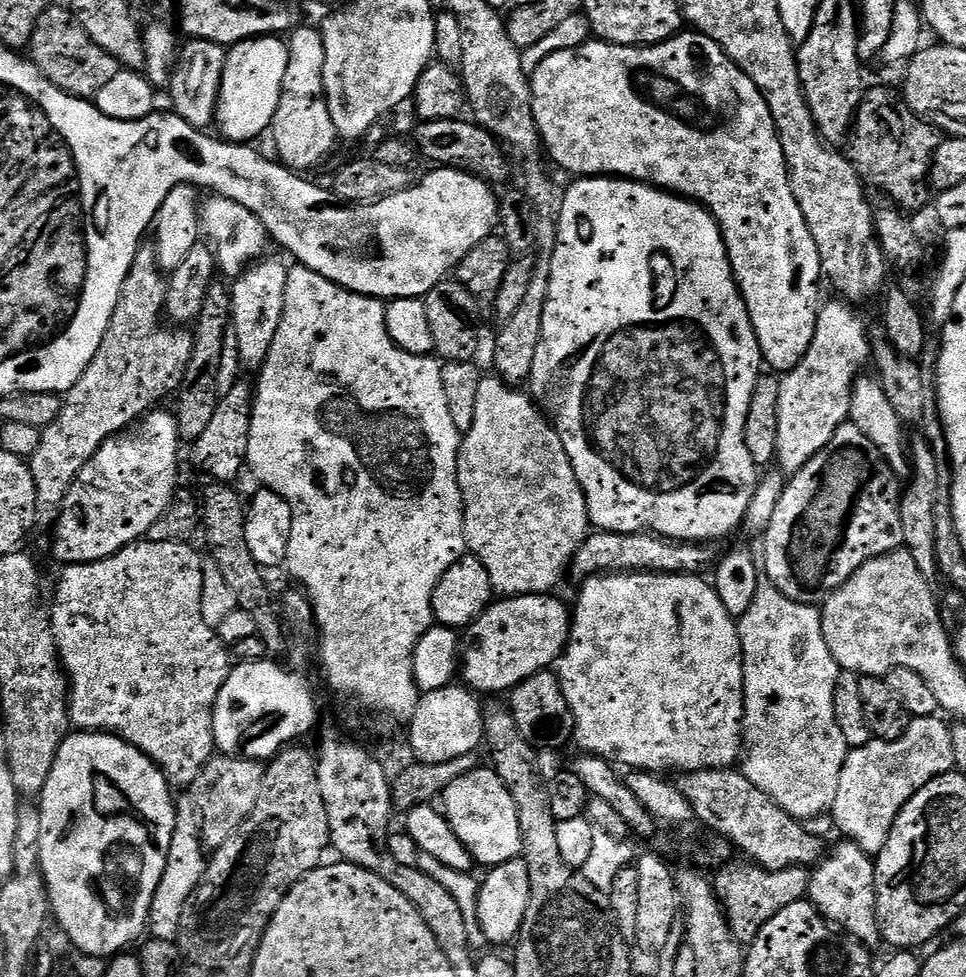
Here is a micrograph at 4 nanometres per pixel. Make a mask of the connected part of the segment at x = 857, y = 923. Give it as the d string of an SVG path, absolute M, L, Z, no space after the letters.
M840 843L844 844L836 844L833 848L831 845L824 859L811 869L806 899L829 925L840 927L856 942L869 946L878 940L880 926L876 917L876 866L873 857L856 844Z

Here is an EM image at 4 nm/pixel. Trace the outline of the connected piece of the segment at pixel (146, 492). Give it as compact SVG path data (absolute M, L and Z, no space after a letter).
M153 410L149 412L147 416L143 417L143 419L135 425L134 431L131 434L117 434L113 436L112 439L107 440L90 458L90 462L86 462L86 466L83 470L77 474L75 482L70 486L64 503L59 509L58 515L60 515L60 517L56 520L56 537L52 540L52 556L56 560L61 560L61 565L89 564L92 560L101 560L107 556L114 555L119 548L124 548L127 544L135 544L137 540L147 537L150 526L154 526L154 522L158 522L160 515L162 515L162 513L168 509L168 505L172 503L174 493L177 491L177 489L175 490L176 467L180 464L180 447L182 447L182 441L178 434L175 415L173 415L171 411L160 411L161 410Z

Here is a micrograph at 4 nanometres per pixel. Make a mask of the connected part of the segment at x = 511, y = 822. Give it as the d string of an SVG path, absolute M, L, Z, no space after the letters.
M481 766L450 782L443 794L442 803L442 812L454 834L467 846L477 865L505 864L521 855L524 834L518 826L518 810L514 806L514 798L510 798L510 790L506 790L495 768Z

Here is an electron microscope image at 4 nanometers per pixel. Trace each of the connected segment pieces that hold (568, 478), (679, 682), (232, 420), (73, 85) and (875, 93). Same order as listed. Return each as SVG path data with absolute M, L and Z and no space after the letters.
M495 374L485 375L478 386L478 402L474 405L474 422L468 432L463 433L458 454L458 470L456 481L464 499L464 543L467 551L486 566L486 574L490 574L492 591L497 597L511 598L513 596L538 596L553 591L552 587L568 572L575 554L590 533L588 519L588 503L580 488L578 478L574 474L574 466L566 454L566 446L562 446L562 438L556 433L549 417L538 407L535 399L527 391L511 384L505 384Z
M626 572L623 574L599 574L589 576L583 581L584 589L580 592L580 597L576 600L576 608L571 613L572 631L568 634L568 647L563 656L558 661L558 675L560 685L566 694L566 702L574 714L576 730L574 733L574 744L580 747L581 753L598 756L611 762L613 765L621 766L625 764L625 769L639 770L641 772L650 772L653 774L663 773L662 770L674 770L673 772L700 772L708 769L733 767L739 761L743 749L743 721L744 721L744 655L740 649L740 630L737 621L728 613L726 606L722 606L722 598L716 592L711 583L708 584L696 574L685 574L682 576L663 576L661 572Z
M238 382L233 388L228 391L227 394L220 397L216 409L214 410L214 418L210 418L210 426L206 426L206 431L202 433L202 438L198 438L194 443L191 445L192 448L192 460L194 463L197 464L198 467L201 468L202 471L205 472L206 475L212 476L208 477L211 478L213 481L216 482L232 482L232 479L235 478L236 475L239 474L240 471L245 471L246 468L246 461L248 459L248 443L250 442L250 426L252 425L252 406L254 403L254 388L253 385L250 383L244 384L244 382Z
M49 6L38 18L36 29L32 32L32 37L28 43L27 51L32 52L30 55L31 63L34 65L35 71L39 72L45 80L49 80L55 88L61 88L64 92L69 92L71 96L81 98L94 98L98 94L98 90L102 90L102 86L106 86L106 82L110 82L110 78L114 78L114 74L118 74L122 70L122 65L109 55L108 52L99 48L90 37L85 34L80 23L74 19L71 11L67 7Z
M873 87L870 92L861 99L856 119L852 121L852 131L848 133L848 161L865 185L872 187L873 184L878 191L885 192L897 209L920 208L930 193L926 183L928 170L932 155L940 145L941 133L910 111L893 89Z

